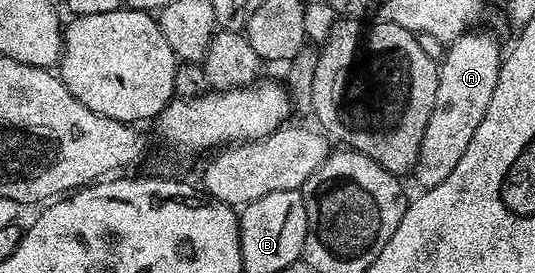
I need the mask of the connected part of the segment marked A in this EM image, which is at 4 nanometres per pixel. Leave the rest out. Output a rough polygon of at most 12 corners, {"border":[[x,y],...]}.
{"border":[[461,33],[414,166],[433,189],[462,159],[498,87],[502,48]]}

